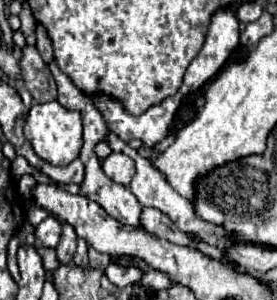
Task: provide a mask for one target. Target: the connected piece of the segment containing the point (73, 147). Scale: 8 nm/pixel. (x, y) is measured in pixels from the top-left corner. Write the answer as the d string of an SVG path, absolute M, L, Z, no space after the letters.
M58 100L34 104L28 112L24 134L26 134L26 140L32 144L34 152L42 160L54 166L66 166L74 158L78 158L82 148L82 114L78 114L78 110L64 108Z

